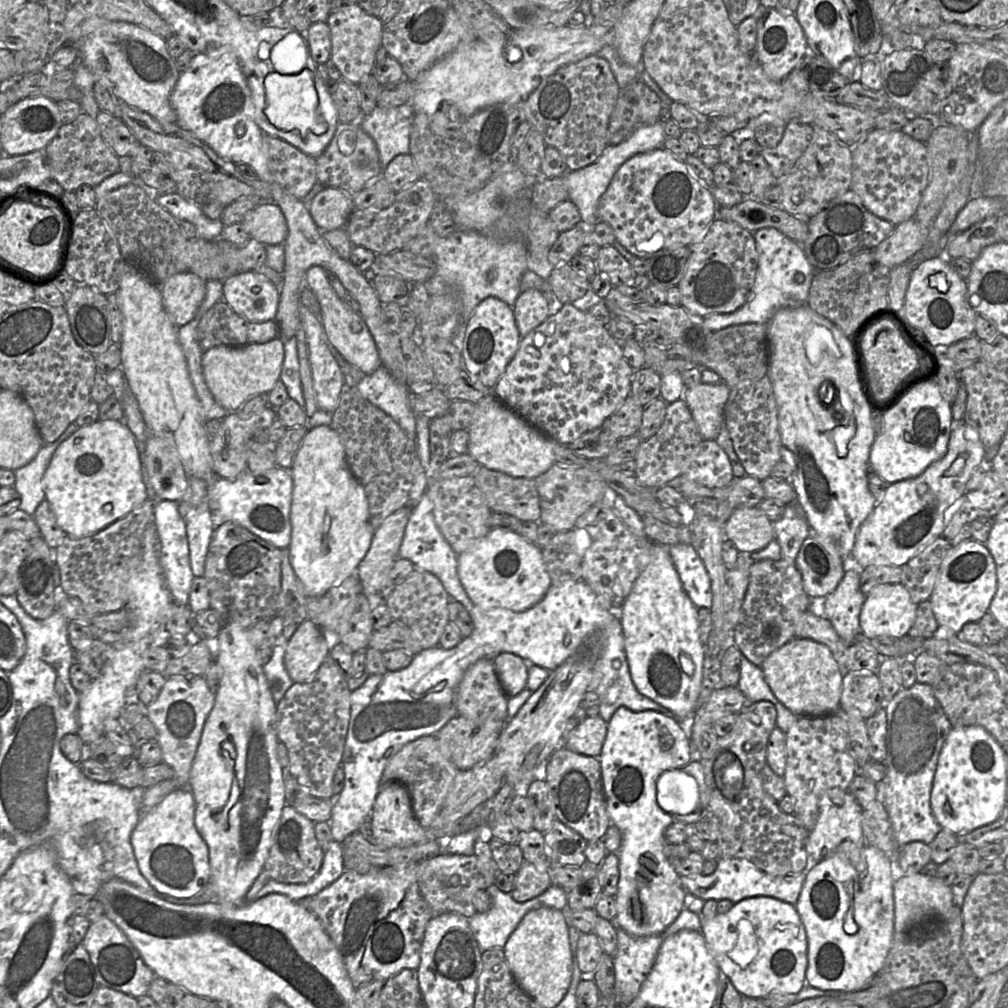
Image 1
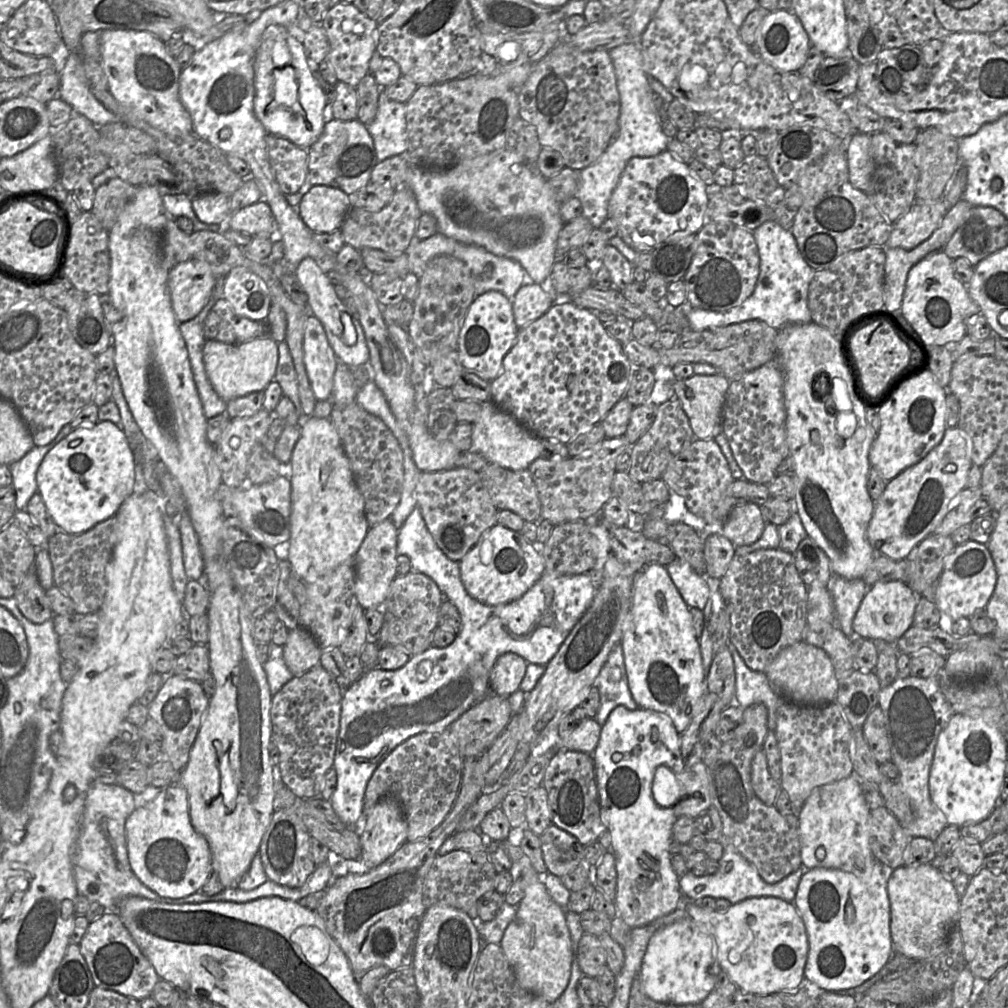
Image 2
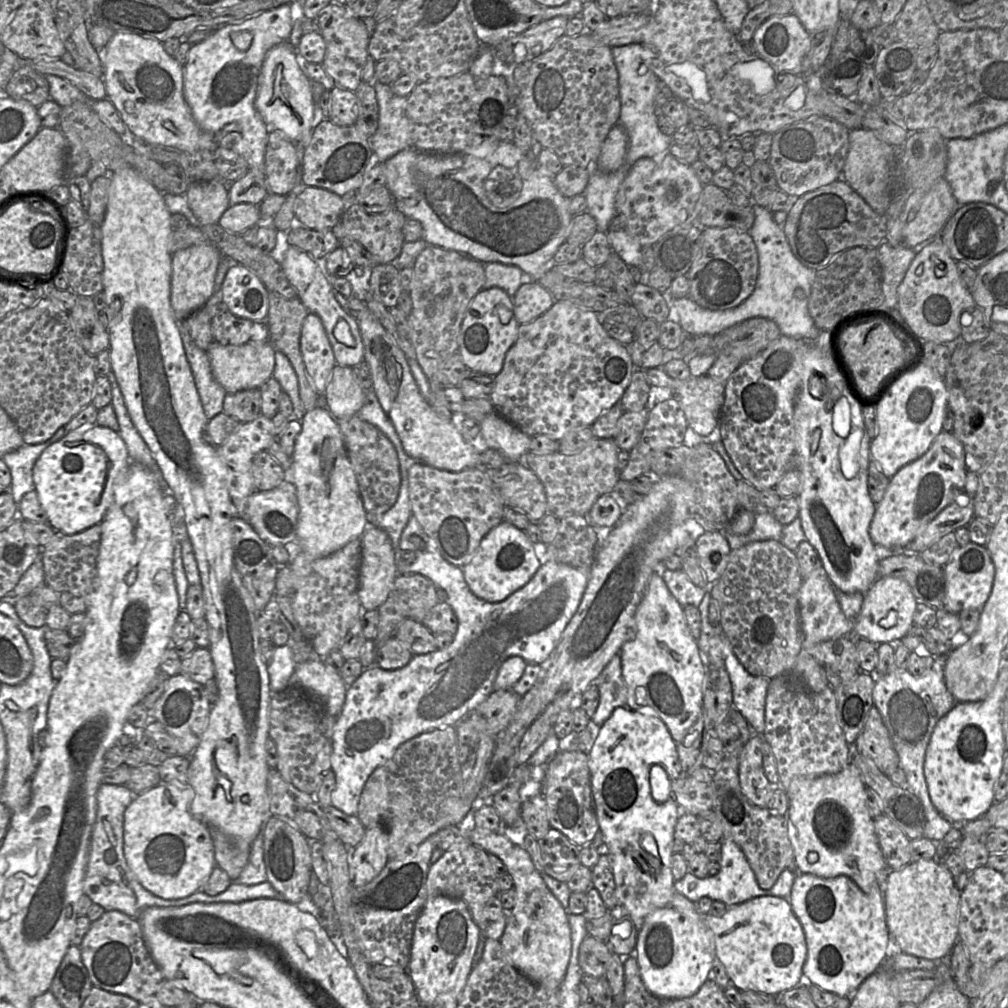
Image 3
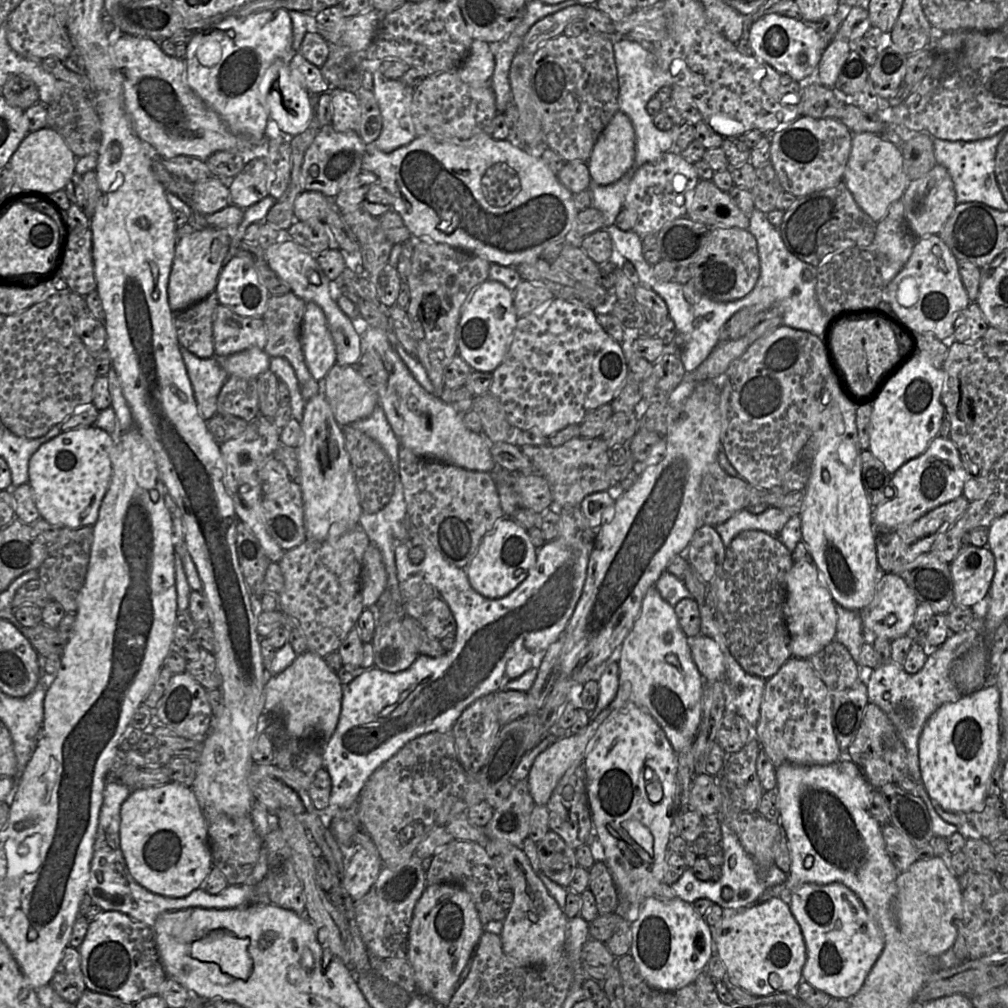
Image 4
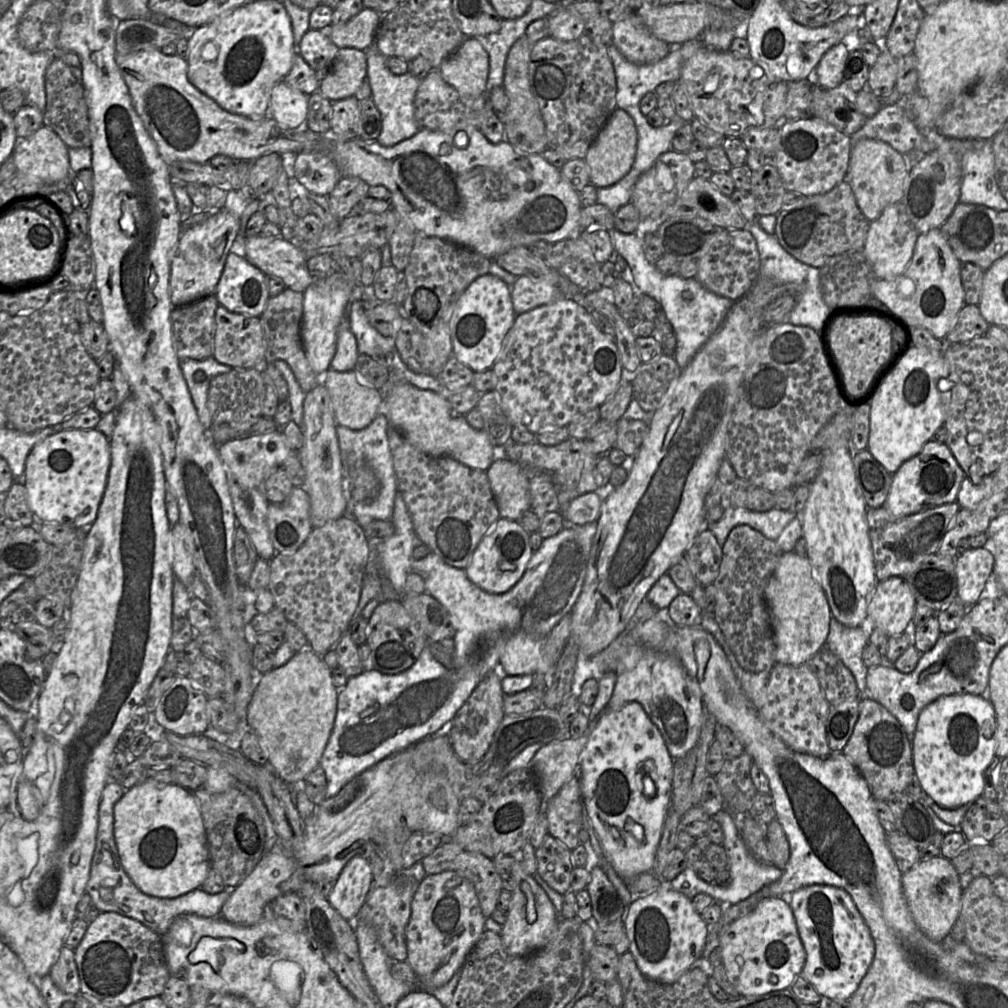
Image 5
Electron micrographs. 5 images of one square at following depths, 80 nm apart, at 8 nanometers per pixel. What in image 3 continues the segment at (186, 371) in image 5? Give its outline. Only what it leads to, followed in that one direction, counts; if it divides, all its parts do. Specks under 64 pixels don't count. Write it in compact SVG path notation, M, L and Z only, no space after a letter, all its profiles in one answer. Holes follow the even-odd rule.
M180 321L180 333L204 413L211 419L223 411L227 392L215 379L207 352L194 343L184 321Z

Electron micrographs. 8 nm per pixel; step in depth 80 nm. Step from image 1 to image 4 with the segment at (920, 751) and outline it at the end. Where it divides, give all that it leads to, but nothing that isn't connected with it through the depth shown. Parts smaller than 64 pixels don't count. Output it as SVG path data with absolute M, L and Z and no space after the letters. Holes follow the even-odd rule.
M974 619L972 625L960 633L953 633L938 648L932 650L923 668L915 673L907 673L895 662L879 665L875 669L860 667L859 680L866 683L870 703L881 708L897 729L897 732L907 751L907 766L909 775L919 783L917 796L921 797L929 811L932 830L935 836L947 838L957 832L957 826L944 821L936 812L933 801L928 795L921 778L919 767L919 738L928 719L946 703L958 701L962 693L955 685L952 676L952 666L956 660L969 651L978 641L983 630L983 620Z

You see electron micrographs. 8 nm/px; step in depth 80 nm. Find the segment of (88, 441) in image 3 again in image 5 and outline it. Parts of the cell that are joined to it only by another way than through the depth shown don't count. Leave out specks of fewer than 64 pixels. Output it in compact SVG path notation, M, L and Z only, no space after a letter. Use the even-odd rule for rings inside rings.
M96 428L60 430L36 444L25 463L22 478L16 481L24 484L27 501L35 518L44 523L68 525L74 528L88 528L96 520L102 500L111 463L110 439Z

